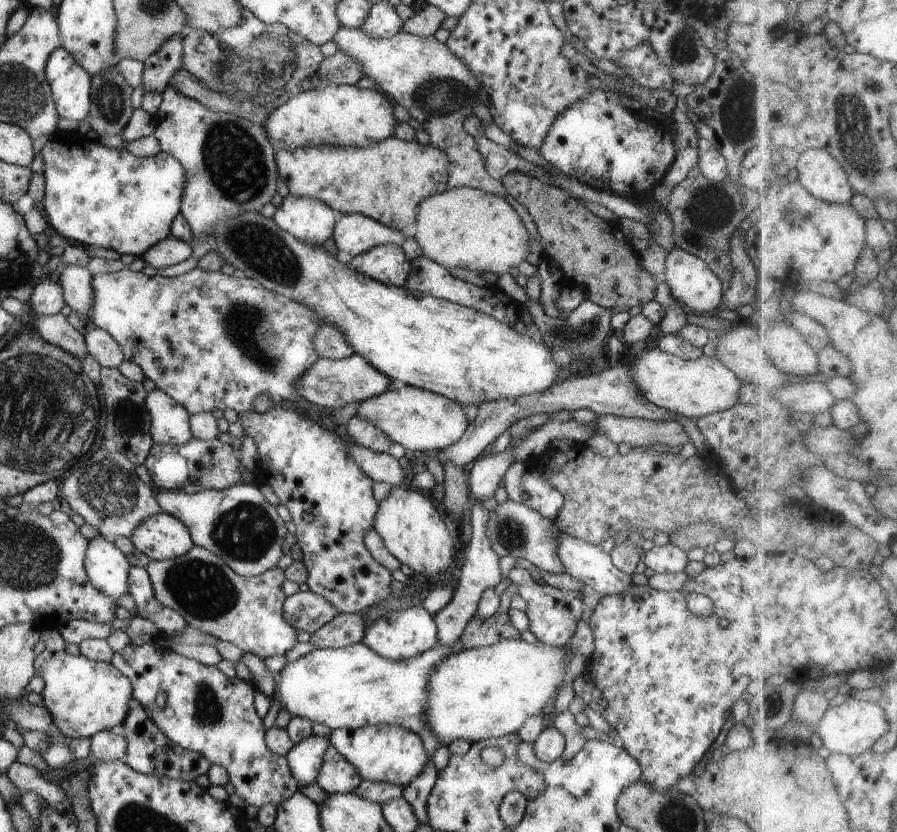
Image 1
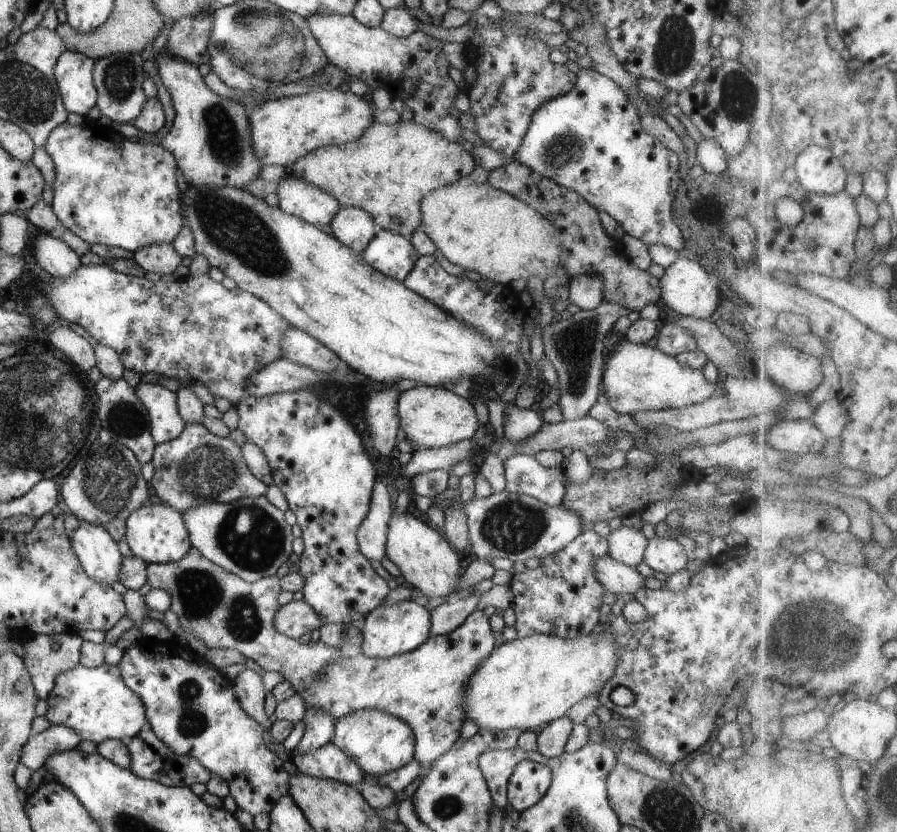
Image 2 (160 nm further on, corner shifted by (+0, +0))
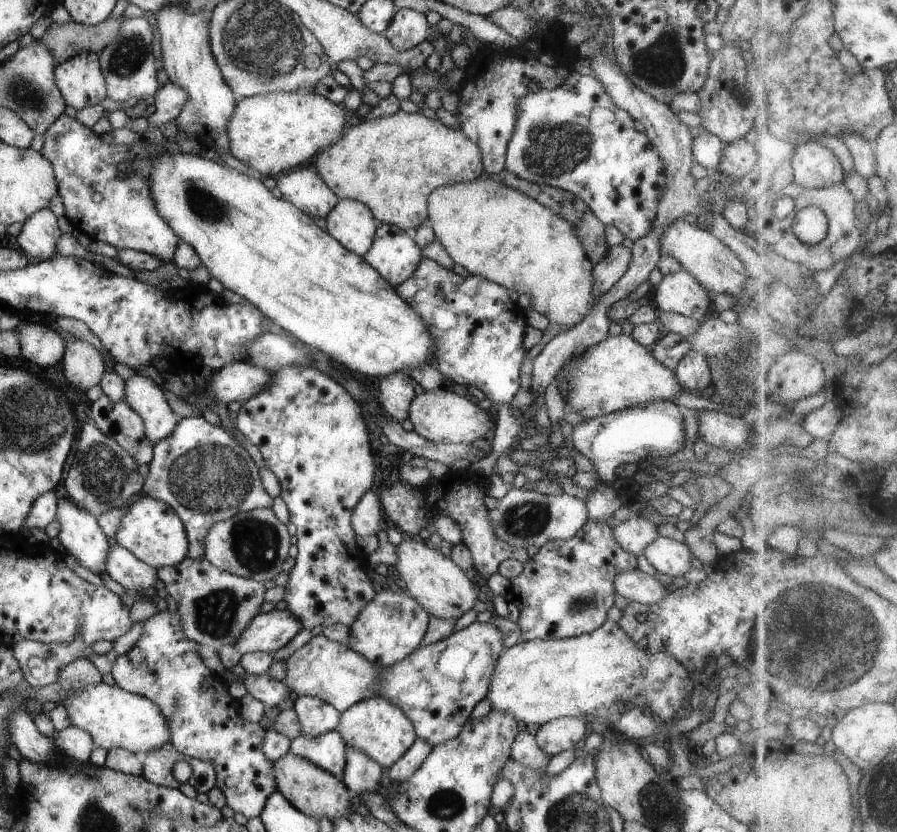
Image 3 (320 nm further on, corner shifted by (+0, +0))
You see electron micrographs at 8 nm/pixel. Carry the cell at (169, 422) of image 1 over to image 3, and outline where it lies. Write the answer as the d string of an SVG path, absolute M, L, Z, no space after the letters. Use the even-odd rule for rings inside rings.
M136 373L125 380L123 400L142 418L146 438L152 444L166 438L179 421L161 388L144 375Z

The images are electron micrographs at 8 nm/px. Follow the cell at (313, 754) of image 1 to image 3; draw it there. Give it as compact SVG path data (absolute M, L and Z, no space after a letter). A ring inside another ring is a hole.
M304 695L298 697L292 707L304 735L315 737L334 730L340 724L341 712L321 698Z

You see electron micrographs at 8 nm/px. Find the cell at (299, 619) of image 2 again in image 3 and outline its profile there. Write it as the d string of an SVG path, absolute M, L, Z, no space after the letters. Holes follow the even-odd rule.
M286 609L258 613L236 639L234 646L241 655L258 651L275 652L286 646L300 629L299 619Z

